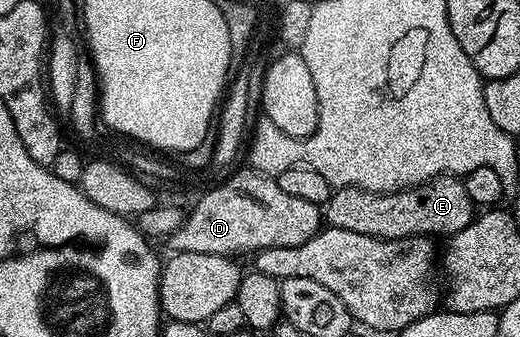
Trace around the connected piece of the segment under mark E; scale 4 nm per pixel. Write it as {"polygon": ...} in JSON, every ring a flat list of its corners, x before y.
{"polygon":[[439,175,436,179,429,180,428,183,418,183,416,187,386,193,366,191,360,187,337,187,332,190,329,201,323,204,321,210,326,226,349,229,349,233,365,233,365,237,377,237,378,239,404,239,414,235,450,237,468,227,477,214,475,203,469,201,469,193,465,193,462,178,453,175]]}

